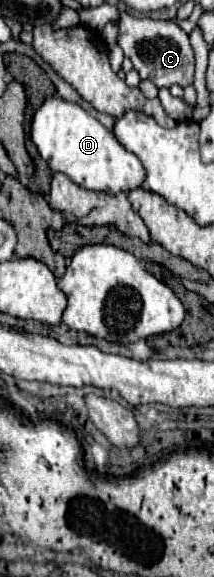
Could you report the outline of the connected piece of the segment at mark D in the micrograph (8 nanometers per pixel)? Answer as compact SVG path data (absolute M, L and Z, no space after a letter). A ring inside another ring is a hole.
M58 95L44 99L44 103L38 107L32 119L30 137L52 171L68 175L84 189L120 193L136 189L144 181L144 167L140 159L124 149L112 131L88 115L88 111L84 111L78 103L70 103Z

